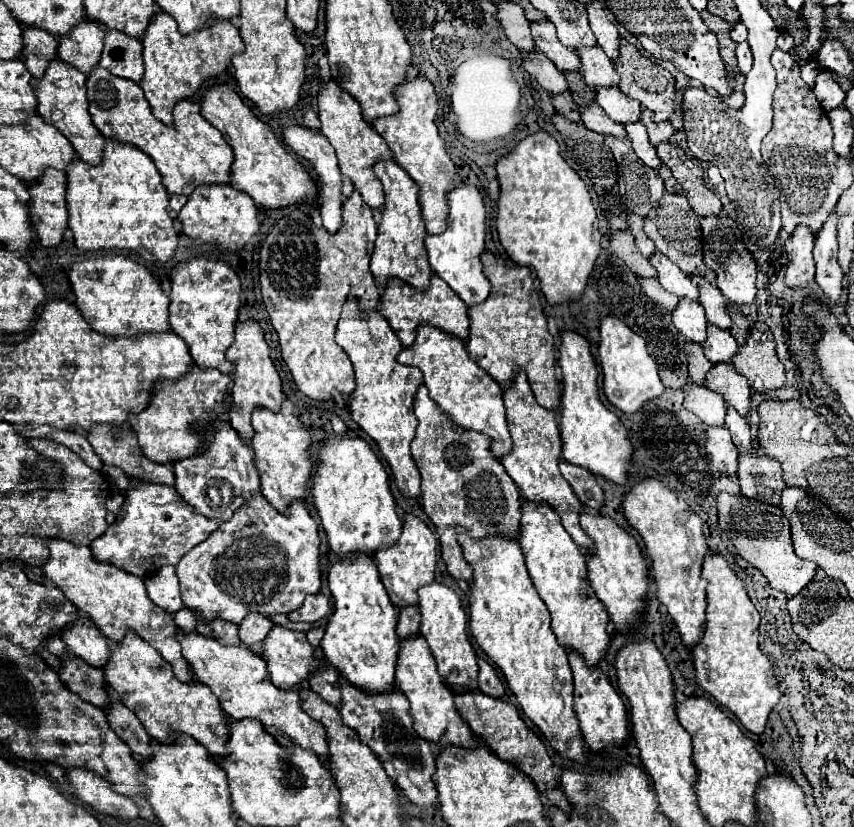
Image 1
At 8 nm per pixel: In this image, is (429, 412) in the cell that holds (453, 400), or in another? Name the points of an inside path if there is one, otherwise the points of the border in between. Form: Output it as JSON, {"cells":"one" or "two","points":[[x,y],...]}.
{"cells":"two","points":[[423,383],[429,389],[429,396],[441,407],[441,410],[449,414],[451,420],[455,421],[455,424],[478,432]]}

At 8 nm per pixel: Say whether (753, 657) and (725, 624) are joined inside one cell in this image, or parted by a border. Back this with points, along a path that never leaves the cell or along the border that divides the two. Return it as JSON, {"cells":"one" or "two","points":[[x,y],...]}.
{"cells":"one","points":[[743,633]]}

